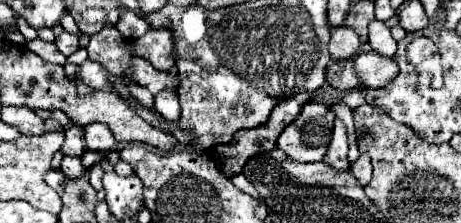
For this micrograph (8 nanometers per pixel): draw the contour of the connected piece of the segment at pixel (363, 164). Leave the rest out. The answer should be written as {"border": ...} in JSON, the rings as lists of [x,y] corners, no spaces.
{"border":[[[363,152],[363,154],[357,158],[357,162],[349,168],[349,172],[359,180],[361,186],[367,186],[367,184],[369,184],[369,180],[371,180],[371,160],[367,158],[365,152]]]}

